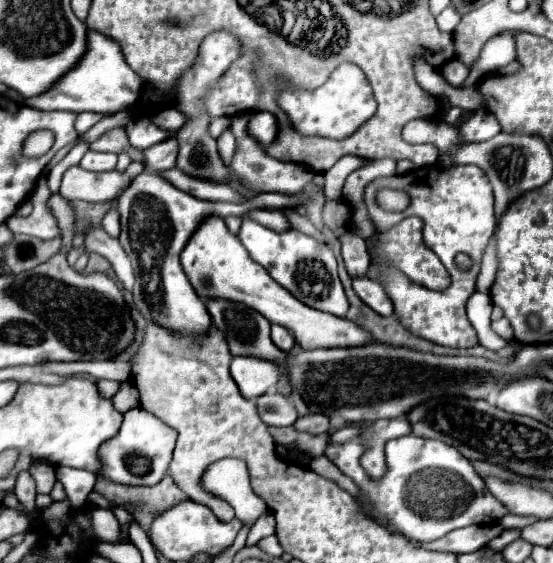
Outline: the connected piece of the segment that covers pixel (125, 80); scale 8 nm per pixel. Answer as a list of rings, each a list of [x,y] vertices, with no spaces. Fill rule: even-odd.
[[[100,32],[88,34],[88,52],[84,58],[56,84],[56,88],[48,90],[42,96],[26,100],[28,106],[40,108],[40,110],[70,110],[70,112],[102,112],[112,114],[120,110],[128,110],[142,88],[140,76],[134,74],[134,70],[124,62],[122,54],[118,52],[118,46],[102,36]]]

